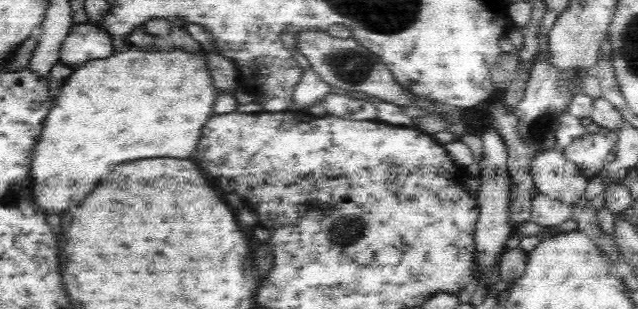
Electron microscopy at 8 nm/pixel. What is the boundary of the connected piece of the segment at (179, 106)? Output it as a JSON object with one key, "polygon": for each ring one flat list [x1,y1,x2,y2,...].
{"polygon":[[160,42,156,52,141,50,138,47,131,47,124,52,115,52,110,58,96,58,96,60,88,60,84,65,80,65,74,69,72,75,60,84,62,92,54,98,52,108,46,122,44,122,44,130,38,138,35,146,35,156,32,160,30,168,30,179,32,179,32,195,34,201,38,203,38,207,46,213,46,216,60,210,66,210,78,202,82,202,96,186,98,182,104,178,104,174,110,174,114,170,116,164,120,162,128,162,128,160,138,160,138,158,156,158,156,156,172,156,172,158,188,158,202,136,202,126,206,124,206,120,214,115,212,108,216,105,219,96,219,90,215,88,210,71,208,71,207,54,205,52,193,53,181,50,167,42]]}

